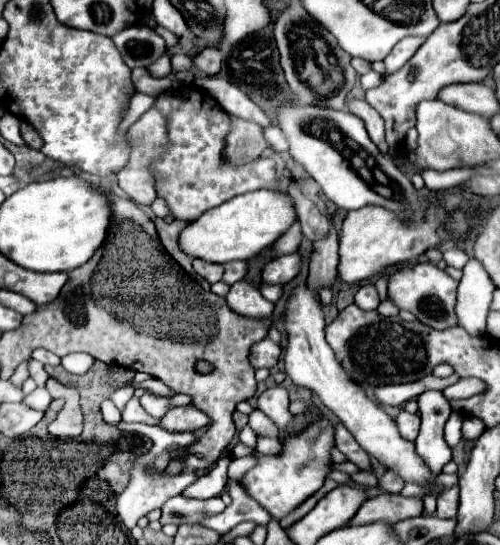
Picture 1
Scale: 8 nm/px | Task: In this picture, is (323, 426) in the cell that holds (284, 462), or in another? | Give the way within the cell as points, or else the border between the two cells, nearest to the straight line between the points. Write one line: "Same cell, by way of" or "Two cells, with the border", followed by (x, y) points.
Same cell, by way of (310, 438)

